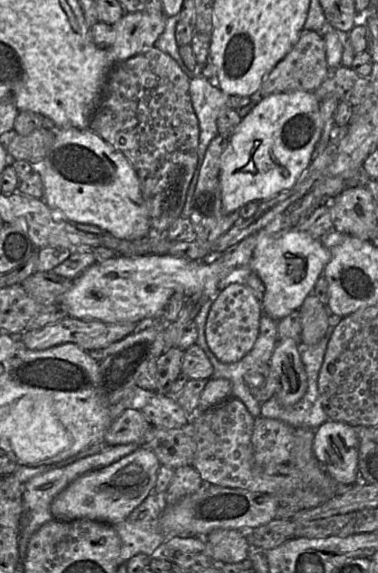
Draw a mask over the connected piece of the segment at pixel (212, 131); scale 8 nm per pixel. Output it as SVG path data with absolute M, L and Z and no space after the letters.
M192 77L189 91L200 130L196 166L198 168L202 165L210 142L218 135L216 121L222 110L230 108L230 99L227 94L203 77Z

